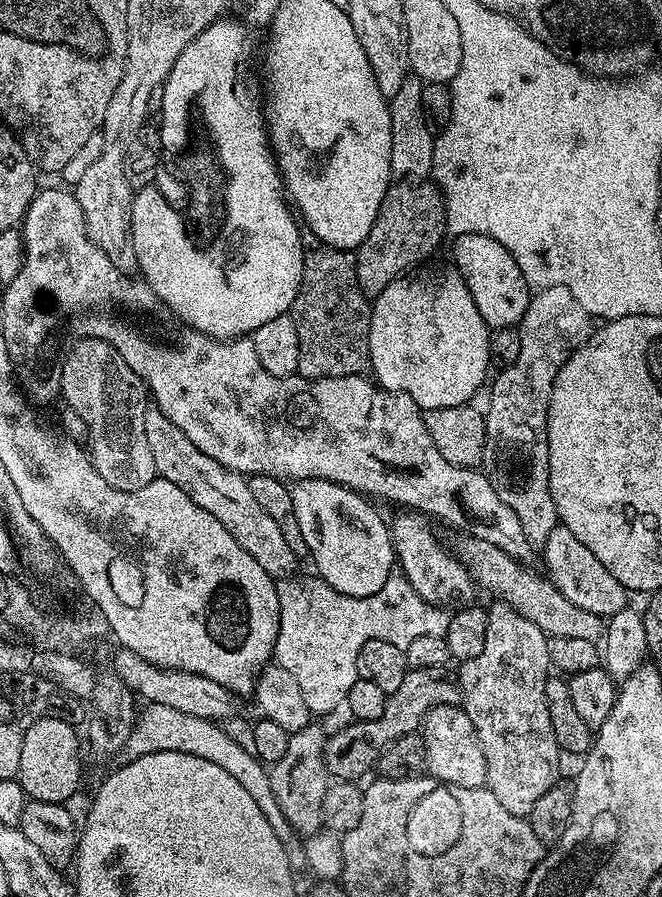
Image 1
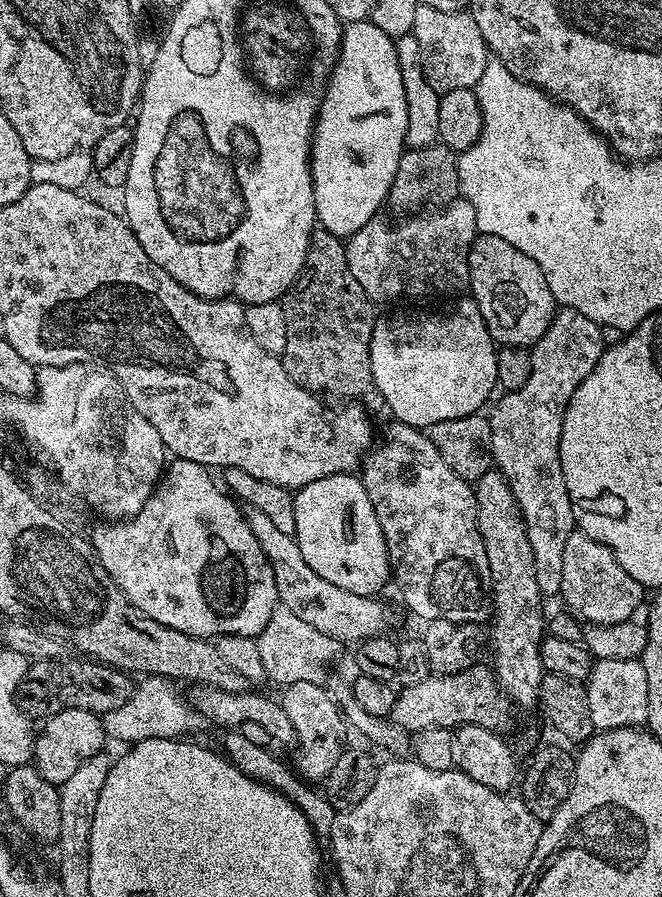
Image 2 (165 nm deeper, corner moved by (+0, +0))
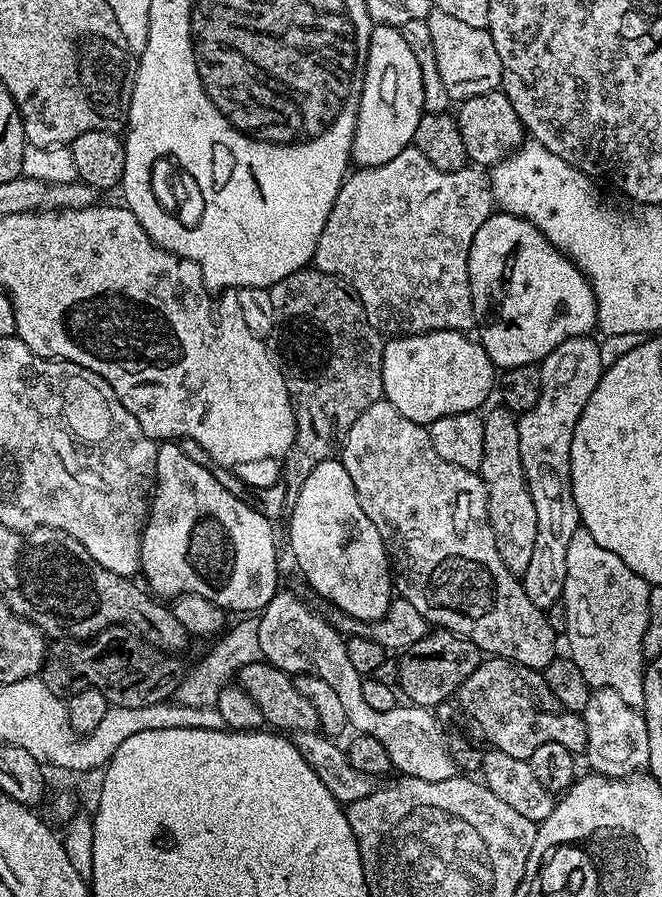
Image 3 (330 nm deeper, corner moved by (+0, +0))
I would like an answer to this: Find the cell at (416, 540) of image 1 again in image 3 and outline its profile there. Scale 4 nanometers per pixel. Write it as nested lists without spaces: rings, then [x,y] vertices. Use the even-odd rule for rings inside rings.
[[[383,398],[371,404],[360,415],[358,422],[354,422],[354,426],[350,426],[347,436],[342,441],[342,447],[339,449],[338,459],[343,464],[346,474],[350,474],[350,482],[354,482],[354,490],[358,494],[358,502],[362,506],[366,518],[370,518],[370,522],[374,522],[374,530],[378,530],[384,548],[388,551],[395,591],[406,602],[410,602],[410,606],[414,606],[414,610],[418,610],[418,614],[422,614],[428,619],[429,625],[440,630],[455,632],[457,636],[463,636],[464,639],[474,642],[481,653],[487,654],[489,657],[512,660],[514,663],[527,668],[543,670],[551,660],[557,659],[556,642],[558,642],[558,636],[550,628],[545,616],[545,609],[534,606],[530,602],[530,598],[526,598],[526,590],[523,583],[518,579],[517,573],[506,570],[506,562],[502,562],[502,558],[498,558],[498,546],[494,542],[494,530],[488,521],[486,486],[480,475],[465,468],[456,468],[450,462],[438,458],[438,450],[434,450],[434,446],[430,442],[427,427],[406,418],[390,401]]]

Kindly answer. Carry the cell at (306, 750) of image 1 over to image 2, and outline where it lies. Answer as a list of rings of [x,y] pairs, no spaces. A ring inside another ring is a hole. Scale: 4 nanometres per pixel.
[[[307,680],[306,682],[294,682],[287,685],[283,689],[284,696],[279,697],[282,710],[286,710],[286,715],[290,718],[290,722],[296,731],[294,741],[295,747],[300,747],[300,753],[294,759],[294,768],[299,775],[303,776],[309,782],[322,782],[330,774],[330,770],[334,770],[334,762],[338,762],[340,753],[345,751],[344,744],[344,728],[346,729],[346,721],[344,713],[339,703],[332,701],[332,696],[326,689],[315,680]]]

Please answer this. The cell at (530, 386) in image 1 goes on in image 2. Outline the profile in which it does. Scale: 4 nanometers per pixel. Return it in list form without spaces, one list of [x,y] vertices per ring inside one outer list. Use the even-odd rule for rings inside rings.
[[[561,307],[556,315],[552,317],[550,326],[546,330],[546,334],[542,334],[542,338],[534,345],[531,345],[530,351],[530,378],[526,378],[526,386],[522,386],[518,390],[501,395],[501,400],[497,399],[491,405],[492,412],[488,416],[490,422],[490,442],[492,443],[492,462],[495,471],[500,472],[506,478],[506,482],[514,498],[520,507],[520,517],[524,519],[524,529],[530,538],[530,550],[534,550],[534,574],[538,582],[538,590],[540,595],[545,598],[554,598],[560,596],[560,587],[562,586],[562,550],[566,550],[566,538],[576,528],[576,519],[572,513],[570,506],[570,494],[566,494],[566,478],[562,478],[562,462],[560,461],[560,439],[562,438],[562,418],[566,414],[566,406],[570,402],[570,398],[574,398],[574,390],[578,390],[580,383],[586,378],[586,374],[590,374],[590,370],[594,370],[594,366],[598,366],[598,358],[602,358],[606,347],[605,333],[600,325],[596,324],[590,318],[586,318],[586,314],[578,314],[578,310],[573,308]]]

